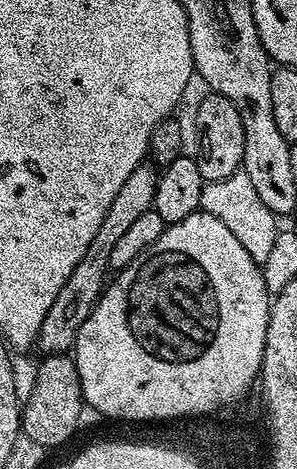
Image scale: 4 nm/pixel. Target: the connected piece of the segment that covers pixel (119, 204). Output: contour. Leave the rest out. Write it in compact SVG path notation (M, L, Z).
M142 164L137 166L135 172L131 172L131 176L127 176L125 183L120 186L111 208L107 208L107 216L103 216L103 225L99 228L99 232L95 232L83 260L75 264L75 272L67 276L63 288L59 288L59 296L55 296L55 304L51 304L47 316L43 316L41 331L37 334L35 343L36 349L42 350L40 352L42 355L69 354L72 351L73 344L77 341L79 328L93 311L93 305L99 301L101 292L107 285L105 273L110 273L109 261L116 242L121 239L123 232L127 232L128 226L136 218L143 216L143 212L153 209L157 176L158 171L152 165Z

